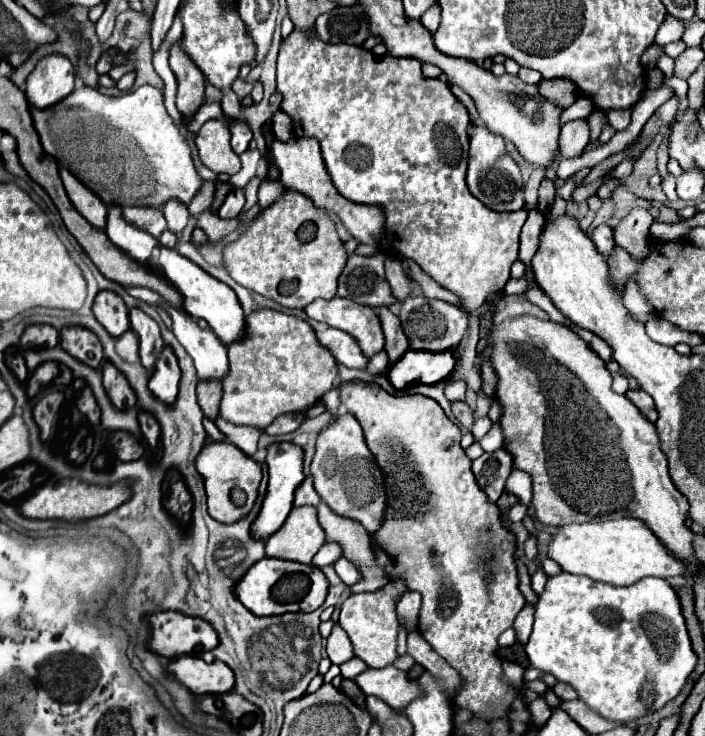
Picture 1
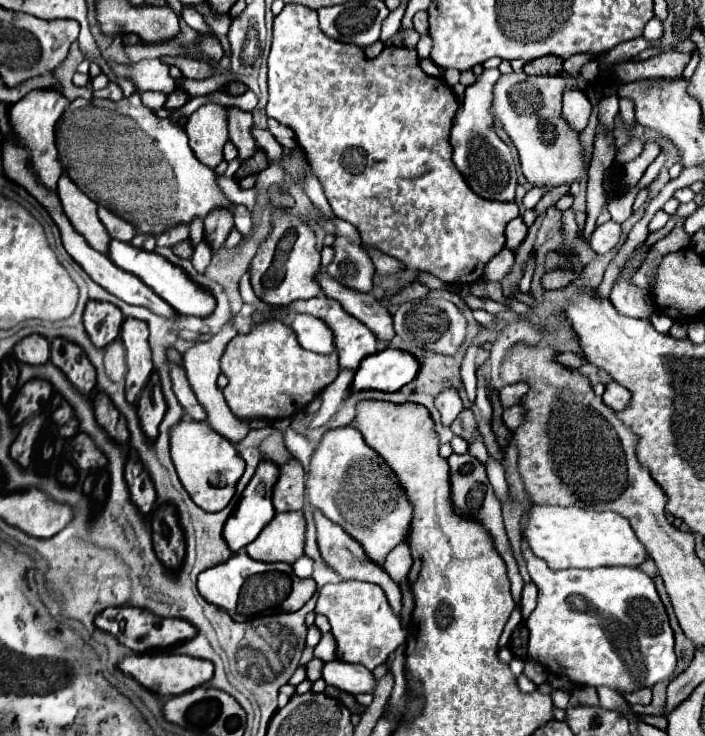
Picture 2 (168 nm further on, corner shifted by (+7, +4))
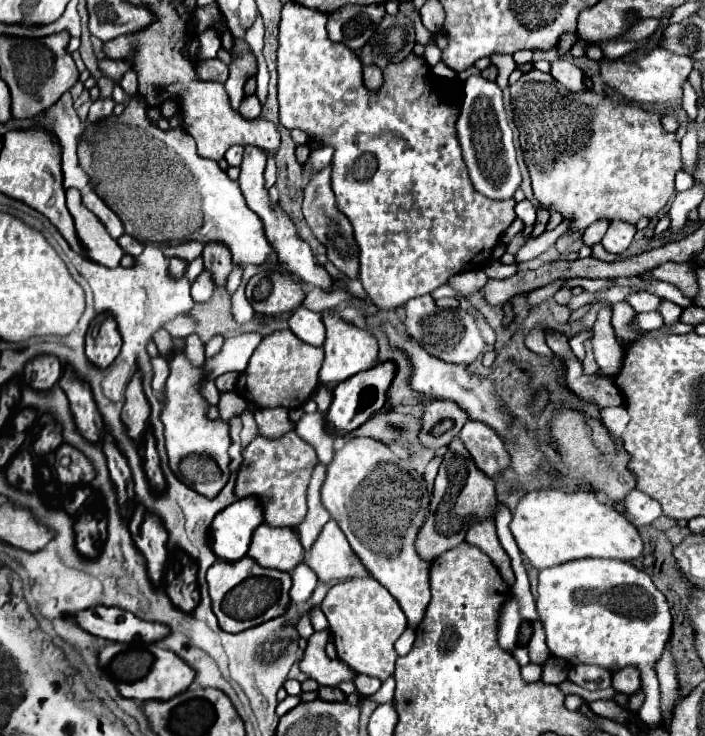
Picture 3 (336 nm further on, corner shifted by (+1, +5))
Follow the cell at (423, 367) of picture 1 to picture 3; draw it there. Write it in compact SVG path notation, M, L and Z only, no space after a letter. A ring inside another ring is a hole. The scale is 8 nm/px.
M378 362L370 372L360 372L358 376L352 376L350 380L344 380L334 388L334 400L326 414L326 424L332 430L338 432L350 432L358 426L362 426L374 412L378 412L386 404L388 388L392 386L392 380L396 376L394 362Z

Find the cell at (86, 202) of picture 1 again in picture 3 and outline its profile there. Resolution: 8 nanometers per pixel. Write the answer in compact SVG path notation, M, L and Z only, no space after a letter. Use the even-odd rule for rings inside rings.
M68 188L66 190L66 204L68 204L68 210L70 210L72 218L74 218L78 238L88 248L90 260L94 260L94 262L98 262L98 264L102 264L106 268L120 266L124 250L106 232L106 228L102 226L98 216L94 216L94 212L86 210L86 206L82 204L80 190Z

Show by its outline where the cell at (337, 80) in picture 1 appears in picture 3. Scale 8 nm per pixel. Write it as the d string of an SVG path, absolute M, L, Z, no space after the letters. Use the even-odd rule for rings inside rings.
M288 2L282 8L282 20L280 20L280 36L278 36L278 102L280 102L280 124L288 130L304 130L308 138L318 140L320 144L328 144L334 148L334 158L332 158L332 190L336 194L336 204L342 214L348 216L348 220L354 226L354 238L360 248L360 282L370 296L370 300L376 304L380 310L394 310L398 306L404 306L410 298L430 294L434 288L446 284L446 280L454 274L466 272L466 270L480 270L490 262L492 250L500 242L502 234L506 228L516 220L514 200L490 200L476 192L472 186L460 144L456 138L456 120L460 116L460 108L456 104L450 104L446 98L440 96L438 90L432 88L430 84L430 66L426 60L418 54L410 54L408 60L402 60L398 64L388 64L384 68L384 82L378 90L368 90L362 82L362 62L358 60L358 54L354 50L348 50L344 44L334 44L326 32L326 14L306 8L298 2Z

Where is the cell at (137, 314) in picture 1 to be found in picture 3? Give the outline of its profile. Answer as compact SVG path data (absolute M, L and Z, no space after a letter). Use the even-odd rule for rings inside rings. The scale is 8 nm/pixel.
M136 372L126 388L126 400L124 400L124 408L122 408L122 420L128 426L128 434L138 440L146 428L150 416L150 404L144 396L144 388L142 388L142 372Z

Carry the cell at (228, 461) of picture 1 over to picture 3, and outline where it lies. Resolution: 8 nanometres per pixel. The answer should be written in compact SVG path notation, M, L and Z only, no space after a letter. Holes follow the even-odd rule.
M176 352L170 360L170 376L166 382L166 402L164 402L164 410L162 410L162 422L164 422L164 436L166 436L166 450L170 456L170 468L172 472L178 476L178 456L192 456L192 454L202 454L202 456L210 456L222 470L222 476L210 484L202 484L202 496L206 498L214 498L218 496L218 492L226 486L228 478L230 478L230 456L228 456L228 448L230 448L230 436L228 436L228 424L222 420L208 420L206 418L206 406L208 402L200 396L198 386L204 380L204 368L194 368L184 352Z

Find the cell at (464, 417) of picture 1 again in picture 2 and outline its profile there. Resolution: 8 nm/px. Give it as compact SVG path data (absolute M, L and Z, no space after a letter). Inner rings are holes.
M464 409L464 413L460 413L460 417L452 423L450 427L454 431L454 435L462 437L468 441L468 445L474 441L476 437L476 431L478 431L478 425L476 425L476 419L474 419L474 413L470 409Z

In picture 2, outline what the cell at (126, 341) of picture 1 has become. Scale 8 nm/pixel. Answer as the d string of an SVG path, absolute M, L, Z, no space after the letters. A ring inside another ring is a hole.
M116 339L116 343L108 345L106 353L104 353L104 367L106 367L106 375L112 381L122 381L126 375L126 357L124 357L124 345L120 345L120 339Z

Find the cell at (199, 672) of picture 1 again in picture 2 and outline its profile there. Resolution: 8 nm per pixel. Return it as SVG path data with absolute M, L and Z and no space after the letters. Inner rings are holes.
M132 653L126 655L120 663L118 669L132 677L134 681L138 681L142 687L152 687L154 683L160 685L160 695L162 697L172 697L172 695L182 695L194 687L200 687L204 683L208 683L212 679L214 673L214 665L210 661L204 659L194 659L188 655L180 655L180 653Z

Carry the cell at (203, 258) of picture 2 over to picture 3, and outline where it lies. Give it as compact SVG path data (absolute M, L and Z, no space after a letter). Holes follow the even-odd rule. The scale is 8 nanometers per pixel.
M202 270L202 274L192 284L192 298L196 302L206 302L212 296L212 288L214 280L210 280L210 276L206 276L206 270Z

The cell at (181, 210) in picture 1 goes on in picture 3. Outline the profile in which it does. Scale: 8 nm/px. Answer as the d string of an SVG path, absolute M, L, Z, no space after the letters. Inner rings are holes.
M190 240L190 242L186 242L186 244L176 244L176 246L164 248L164 254L166 254L168 258L178 256L178 258L184 258L184 260L192 262L194 258L198 258L198 256L202 254L202 248L204 248L204 244L198 244L196 240Z

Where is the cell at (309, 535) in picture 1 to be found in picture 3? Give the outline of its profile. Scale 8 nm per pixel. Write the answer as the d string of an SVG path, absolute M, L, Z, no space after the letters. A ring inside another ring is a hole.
M260 524L254 530L248 556L260 566L292 572L304 560L304 548L298 544L294 528L270 528Z

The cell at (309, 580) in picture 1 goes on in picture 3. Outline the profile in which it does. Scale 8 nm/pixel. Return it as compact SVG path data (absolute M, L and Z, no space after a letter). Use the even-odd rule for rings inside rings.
M244 556L242 560L236 560L236 562L218 560L214 566L208 568L206 580L210 588L210 598L212 598L212 610L218 618L218 624L222 630L232 632L232 634L258 626L266 620L278 618L292 604L290 574L280 572L280 570L262 568L260 564L254 564L254 558L250 556Z

